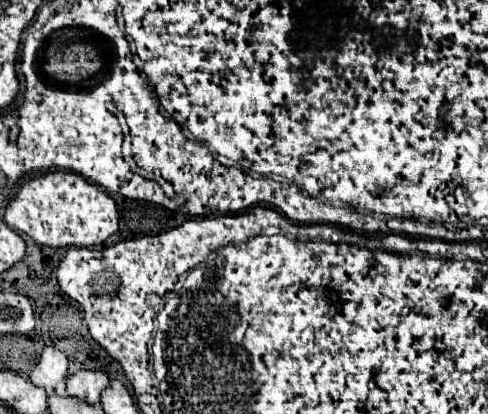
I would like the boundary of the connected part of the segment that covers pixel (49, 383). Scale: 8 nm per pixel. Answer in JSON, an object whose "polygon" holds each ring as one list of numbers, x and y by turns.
{"polygon":[[45,346,39,356,39,362,29,374,31,382,47,390,55,390,65,382,67,366,69,366,69,358,61,350,53,346]]}

